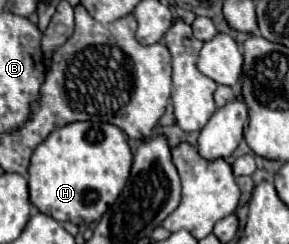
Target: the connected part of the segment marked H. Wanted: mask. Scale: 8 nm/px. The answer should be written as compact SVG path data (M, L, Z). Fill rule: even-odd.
M77 121L53 131L37 145L29 165L31 203L57 221L87 225L115 203L125 187L133 163L127 135L111 123Z

